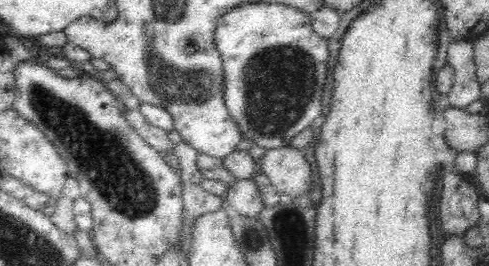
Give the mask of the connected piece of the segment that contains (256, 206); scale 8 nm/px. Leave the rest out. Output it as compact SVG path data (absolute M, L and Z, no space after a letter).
M251 177L230 184L224 198L229 209L242 216L257 217L265 206L257 184Z

